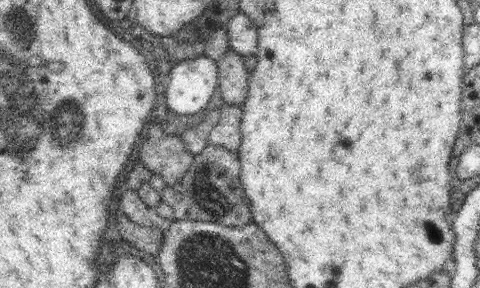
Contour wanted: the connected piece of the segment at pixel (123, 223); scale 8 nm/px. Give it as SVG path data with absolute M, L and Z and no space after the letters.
M121 210L117 212L117 230L119 230L119 236L123 238L123 242L131 244L133 248L145 252L145 254L151 254L153 260L157 258L159 250L161 250L161 244L163 244L163 230L157 230L155 226L139 226L135 222L131 222Z

